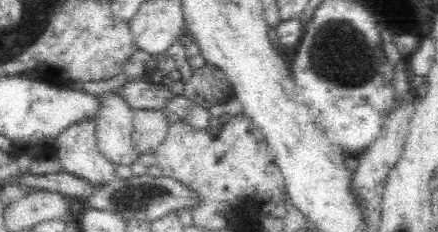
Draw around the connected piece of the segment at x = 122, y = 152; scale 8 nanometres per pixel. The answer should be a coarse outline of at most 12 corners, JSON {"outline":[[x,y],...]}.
{"outline":[[117,91],[94,121],[99,150],[117,167],[140,159],[132,111]]}

